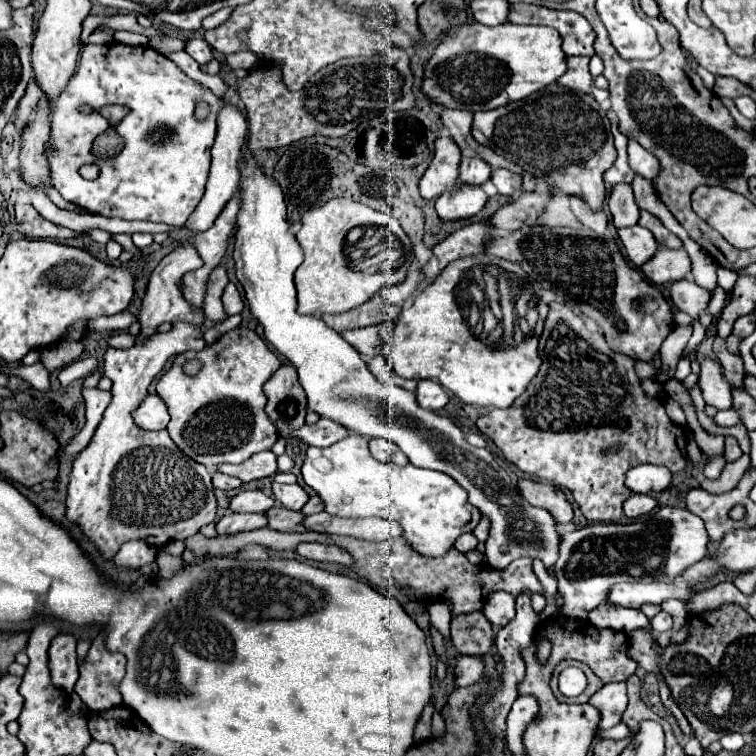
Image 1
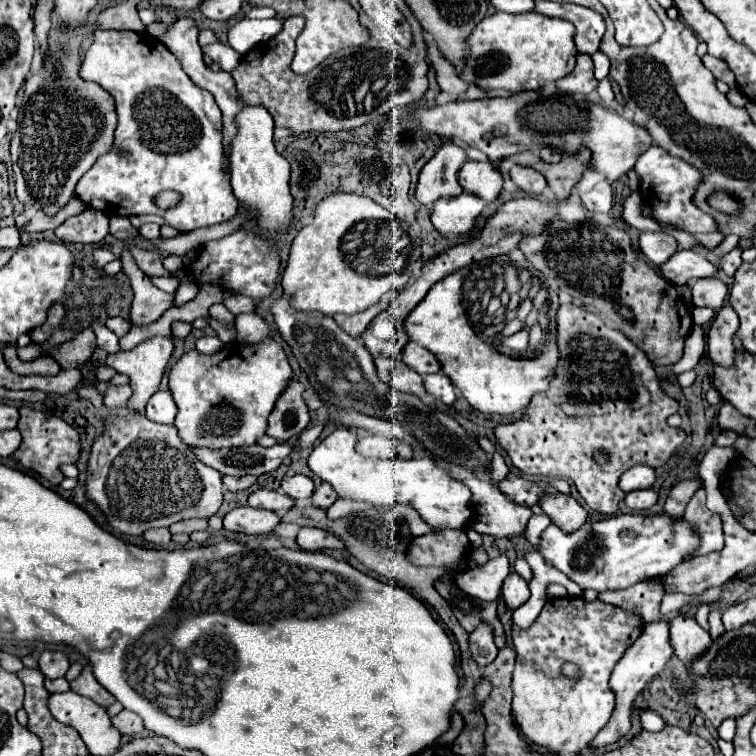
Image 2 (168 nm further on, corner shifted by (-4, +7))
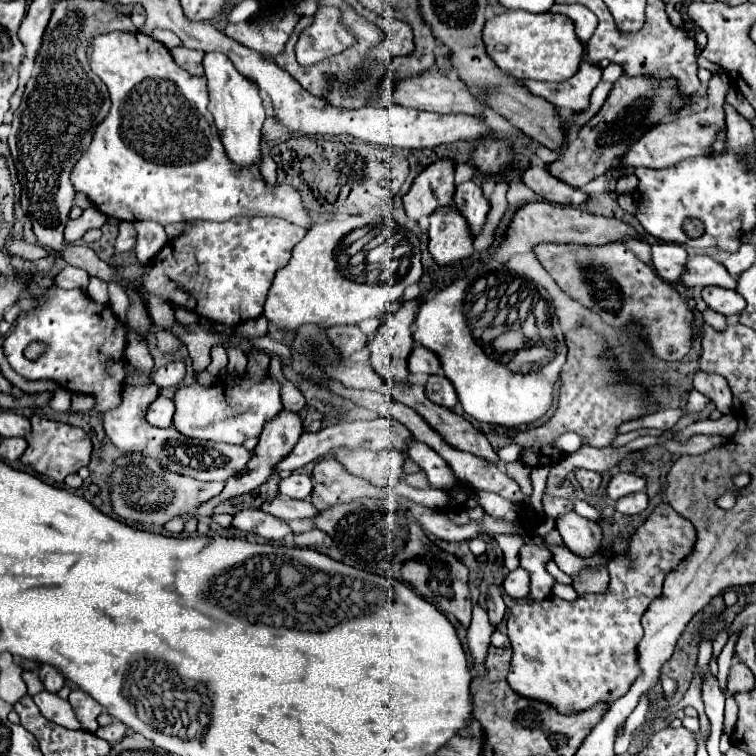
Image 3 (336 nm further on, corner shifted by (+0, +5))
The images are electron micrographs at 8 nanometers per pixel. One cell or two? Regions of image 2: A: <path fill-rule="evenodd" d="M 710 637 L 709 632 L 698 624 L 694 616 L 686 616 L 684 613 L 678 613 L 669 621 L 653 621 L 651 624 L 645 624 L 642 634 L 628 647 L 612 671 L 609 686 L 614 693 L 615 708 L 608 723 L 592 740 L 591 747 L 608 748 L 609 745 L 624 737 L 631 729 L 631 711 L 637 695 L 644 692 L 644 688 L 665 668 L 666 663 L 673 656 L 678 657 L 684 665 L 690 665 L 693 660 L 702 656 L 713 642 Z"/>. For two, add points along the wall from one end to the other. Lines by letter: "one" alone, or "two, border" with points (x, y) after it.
A: two, border (669, 621), (668, 640), (673, 655)

